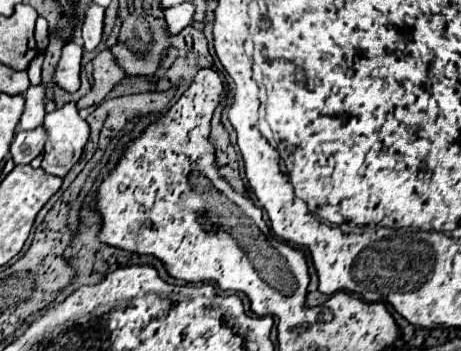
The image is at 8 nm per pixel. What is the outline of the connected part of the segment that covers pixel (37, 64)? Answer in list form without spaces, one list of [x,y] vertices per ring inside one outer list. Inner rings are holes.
[[[39,53],[29,64],[27,73],[30,80],[30,85],[38,85],[41,82],[41,72],[43,62],[44,62],[44,55],[42,53]]]

